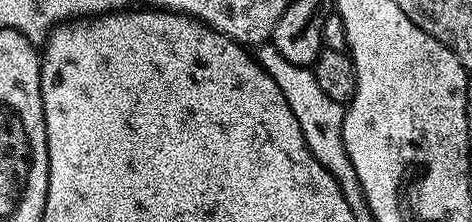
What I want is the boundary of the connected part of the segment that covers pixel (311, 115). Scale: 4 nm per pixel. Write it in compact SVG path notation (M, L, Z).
M273 43L257 46L256 56L258 61L276 79L276 87L284 91L284 99L288 99L288 107L292 107L292 115L296 115L296 123L300 123L300 131L304 131L304 143L312 151L312 155L326 170L333 175L336 183L342 189L342 194L348 198L355 196L358 186L358 176L352 167L352 159L344 147L342 138L342 118L344 116L343 102L324 95L320 83L316 83L313 68L296 63L288 63L280 51L276 51Z

